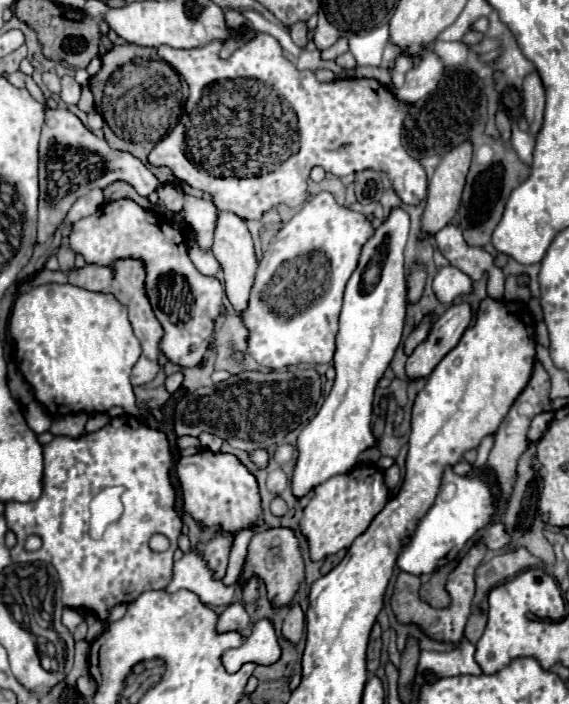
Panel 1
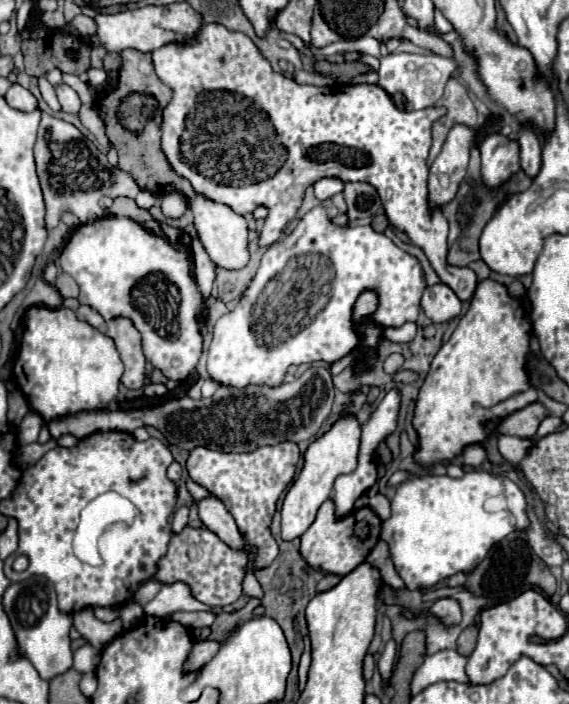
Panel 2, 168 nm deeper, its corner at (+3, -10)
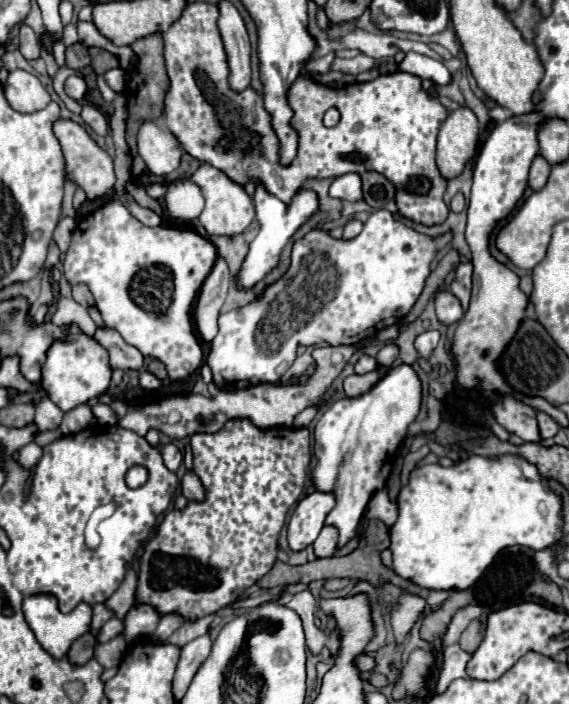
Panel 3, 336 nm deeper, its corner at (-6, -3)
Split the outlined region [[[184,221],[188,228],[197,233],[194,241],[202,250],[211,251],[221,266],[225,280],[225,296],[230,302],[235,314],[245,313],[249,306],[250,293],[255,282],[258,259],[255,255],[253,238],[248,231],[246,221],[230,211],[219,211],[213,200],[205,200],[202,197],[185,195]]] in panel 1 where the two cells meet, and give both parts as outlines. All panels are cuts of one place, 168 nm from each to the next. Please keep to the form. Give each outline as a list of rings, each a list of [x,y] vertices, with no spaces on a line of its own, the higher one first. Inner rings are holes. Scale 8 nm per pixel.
[[[185,195],[183,210],[182,221],[197,233],[197,239],[194,242],[202,250],[211,251],[219,213],[216,204],[213,200]]]
[[[219,211],[211,254],[216,257],[221,266],[225,280],[225,296],[230,302],[235,314],[245,313],[249,306],[250,293],[255,282],[258,259],[255,255],[253,238],[248,231],[246,221],[230,211]]]

